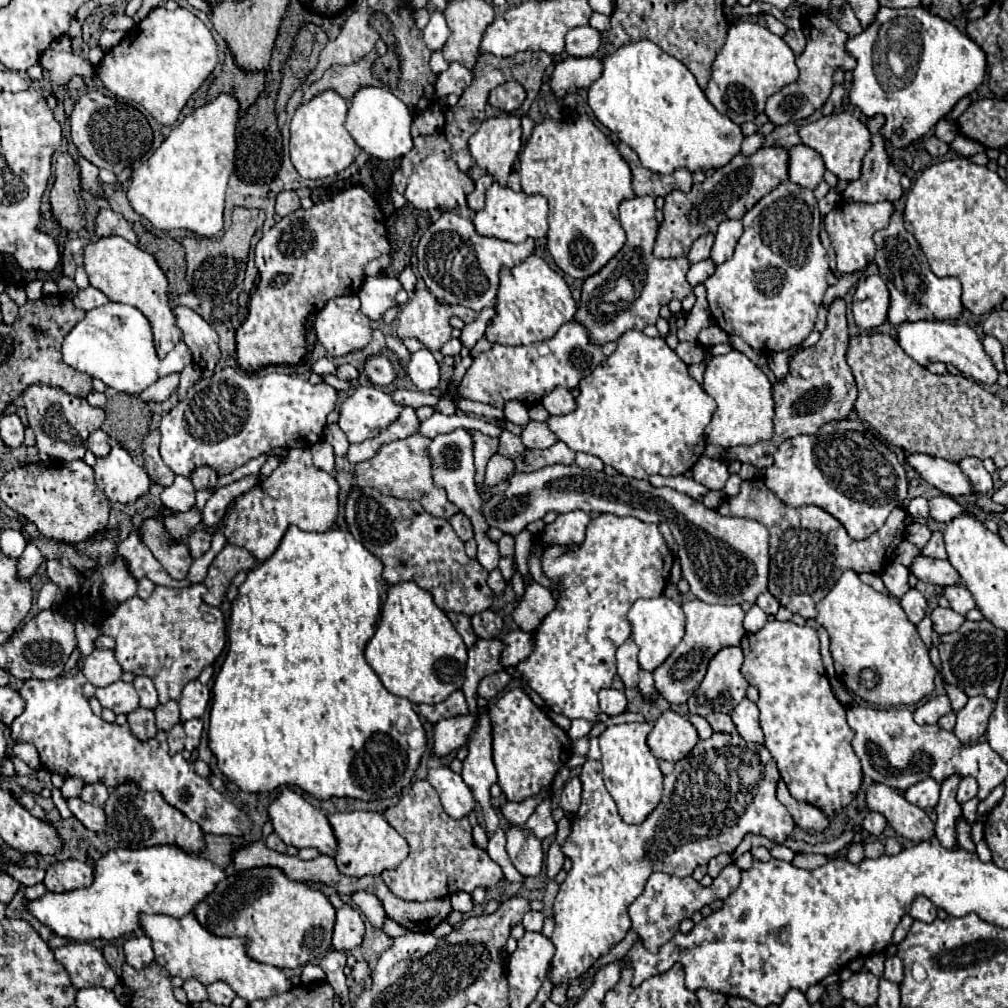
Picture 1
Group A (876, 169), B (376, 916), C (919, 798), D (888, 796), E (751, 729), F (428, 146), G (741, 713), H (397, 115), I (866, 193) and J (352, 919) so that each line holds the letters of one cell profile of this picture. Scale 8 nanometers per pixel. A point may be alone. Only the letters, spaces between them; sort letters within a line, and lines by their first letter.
A I
B
C
D
E G
F
H
J

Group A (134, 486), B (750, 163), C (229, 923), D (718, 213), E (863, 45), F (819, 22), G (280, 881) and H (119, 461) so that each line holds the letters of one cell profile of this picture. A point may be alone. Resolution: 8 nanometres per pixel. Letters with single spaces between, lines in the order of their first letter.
A H
B D
C G
E
F

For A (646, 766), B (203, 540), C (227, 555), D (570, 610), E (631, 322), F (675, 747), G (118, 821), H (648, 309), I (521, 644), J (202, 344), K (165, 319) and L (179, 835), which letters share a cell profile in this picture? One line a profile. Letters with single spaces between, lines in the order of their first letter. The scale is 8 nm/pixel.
A
B
C
D
E H
F
G L
I
J
K

